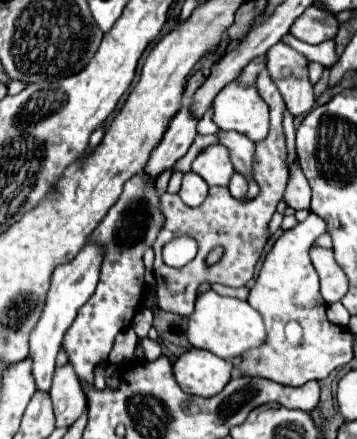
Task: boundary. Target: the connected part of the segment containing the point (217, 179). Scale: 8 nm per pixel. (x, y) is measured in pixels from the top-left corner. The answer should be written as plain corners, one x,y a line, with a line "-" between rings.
221,144
207,146
195,160
191,170
199,174
209,186
227,186
233,170
227,150

